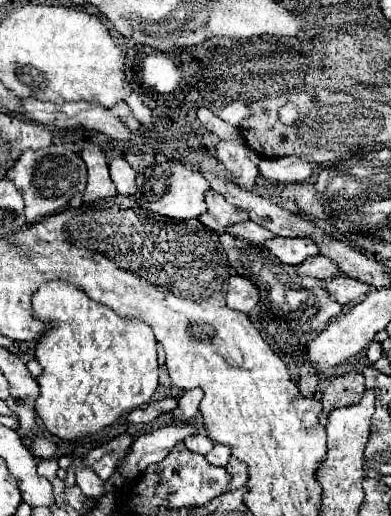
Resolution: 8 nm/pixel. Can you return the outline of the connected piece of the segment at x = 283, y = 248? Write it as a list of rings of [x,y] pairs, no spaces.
[[[273,237],[267,243],[263,243],[281,263],[287,265],[301,265],[307,257],[313,257],[319,253],[319,247],[315,241],[307,237],[287,239],[287,237]]]

